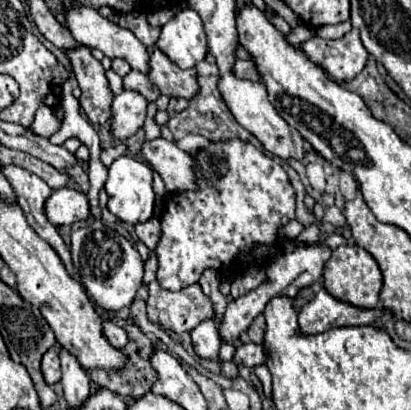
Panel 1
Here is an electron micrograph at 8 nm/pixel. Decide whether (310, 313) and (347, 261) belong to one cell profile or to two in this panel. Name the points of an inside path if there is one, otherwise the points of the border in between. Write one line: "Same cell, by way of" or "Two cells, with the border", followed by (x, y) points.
Two cells, with the border (320, 286), (325, 288), (333, 298), (345, 302), (345, 304), (355, 306), (355, 308), (376, 310), (380, 307)

